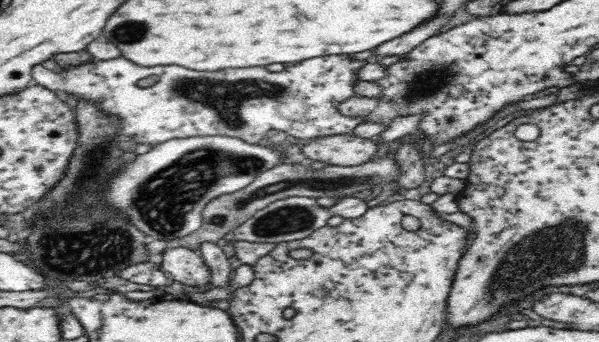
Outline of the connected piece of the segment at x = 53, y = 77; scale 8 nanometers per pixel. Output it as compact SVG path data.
M123 56L95 63L85 63L80 67L69 67L59 72L35 64L32 67L34 83L51 88L62 95L69 94L89 98L97 102L107 113L114 113L122 120L123 134L137 144L158 144L170 139L183 139L191 136L228 135L257 145L269 129L283 131L295 139L311 139L330 135L347 135L360 124L360 120L343 117L336 111L336 104L353 94L357 83L353 70L367 64L365 60L351 57L319 57L307 59L299 65L285 67L281 73L269 73L263 67L241 67L223 71L193 71L177 65L167 67L141 67L127 61Z

